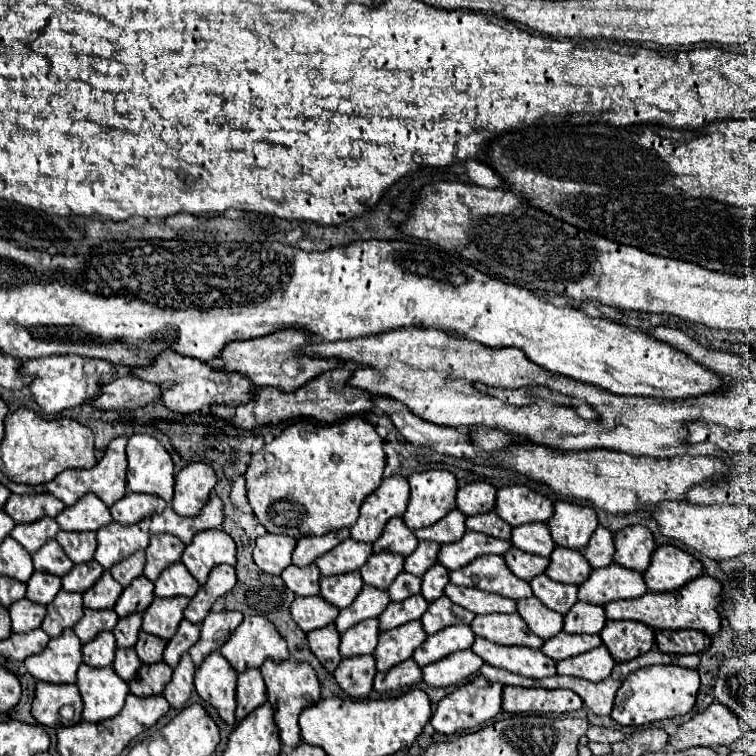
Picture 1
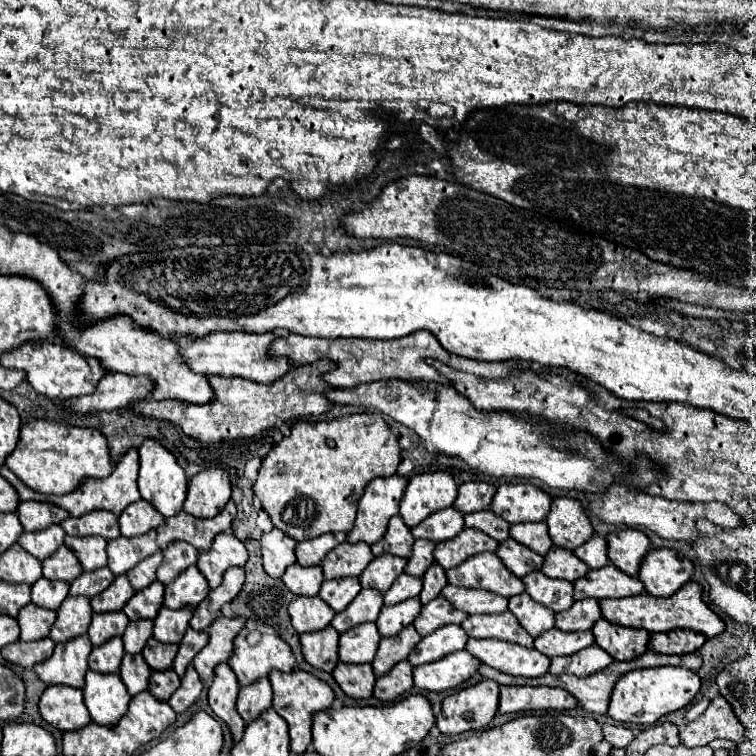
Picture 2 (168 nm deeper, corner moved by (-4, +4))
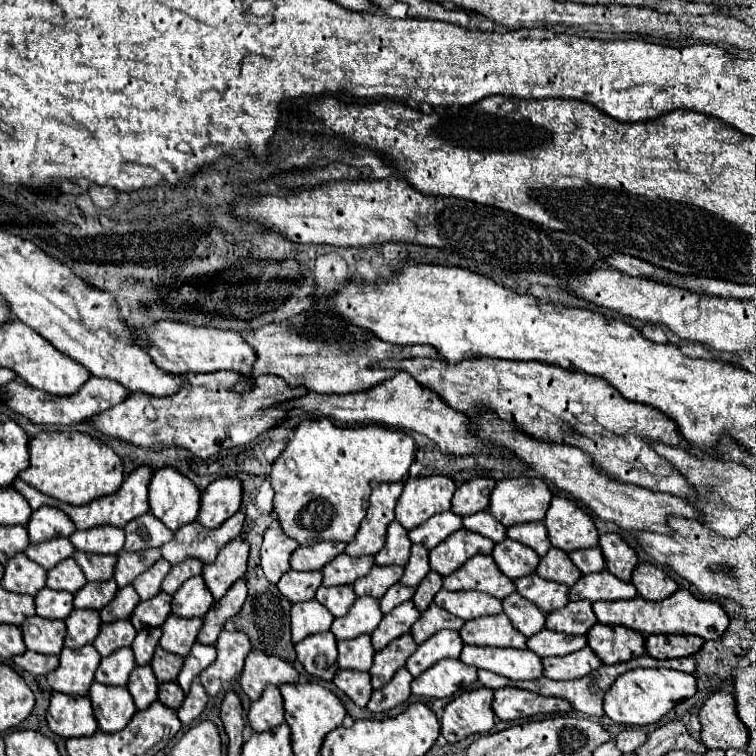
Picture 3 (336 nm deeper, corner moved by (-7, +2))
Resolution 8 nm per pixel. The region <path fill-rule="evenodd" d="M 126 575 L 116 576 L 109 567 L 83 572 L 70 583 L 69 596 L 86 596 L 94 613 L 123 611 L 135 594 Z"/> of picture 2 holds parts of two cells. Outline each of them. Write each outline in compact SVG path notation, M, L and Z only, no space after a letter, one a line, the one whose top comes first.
M109 567L99 568L93 572L83 572L70 583L69 596L93 598L106 590L113 581L115 581L115 575Z
M126 575L116 576L115 581L106 590L90 598L90 603L94 613L123 611L123 607L132 599L135 592Z

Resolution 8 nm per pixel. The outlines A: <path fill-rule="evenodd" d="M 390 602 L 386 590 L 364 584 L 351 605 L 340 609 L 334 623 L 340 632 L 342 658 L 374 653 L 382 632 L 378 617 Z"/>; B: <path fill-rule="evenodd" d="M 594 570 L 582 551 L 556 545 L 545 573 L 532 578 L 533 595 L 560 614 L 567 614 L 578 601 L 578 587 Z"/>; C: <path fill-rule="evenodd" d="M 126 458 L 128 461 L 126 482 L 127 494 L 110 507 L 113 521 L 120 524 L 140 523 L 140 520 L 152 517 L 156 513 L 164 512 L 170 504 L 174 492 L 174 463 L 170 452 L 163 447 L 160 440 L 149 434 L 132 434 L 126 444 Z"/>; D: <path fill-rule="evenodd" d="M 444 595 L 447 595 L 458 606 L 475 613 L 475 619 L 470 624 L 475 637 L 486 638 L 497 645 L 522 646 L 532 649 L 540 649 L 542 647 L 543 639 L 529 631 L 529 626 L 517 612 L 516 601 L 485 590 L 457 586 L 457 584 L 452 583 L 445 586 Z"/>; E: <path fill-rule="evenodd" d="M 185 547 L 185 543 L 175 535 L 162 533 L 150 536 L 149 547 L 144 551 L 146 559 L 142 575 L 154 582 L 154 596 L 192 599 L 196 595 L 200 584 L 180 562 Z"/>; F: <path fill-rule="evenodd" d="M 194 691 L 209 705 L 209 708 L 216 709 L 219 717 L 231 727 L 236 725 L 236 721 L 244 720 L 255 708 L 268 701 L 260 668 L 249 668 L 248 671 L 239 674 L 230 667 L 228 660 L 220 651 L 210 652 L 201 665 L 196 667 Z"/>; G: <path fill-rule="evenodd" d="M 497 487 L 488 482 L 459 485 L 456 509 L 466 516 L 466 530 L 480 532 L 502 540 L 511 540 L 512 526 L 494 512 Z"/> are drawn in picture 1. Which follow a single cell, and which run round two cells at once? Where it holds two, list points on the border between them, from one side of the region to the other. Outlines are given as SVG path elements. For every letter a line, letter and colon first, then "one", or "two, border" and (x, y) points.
A: two, border (377, 618), (363, 619), (340, 633)
B: two, border (544, 574), (554, 581), (563, 581), (578, 586)
C: two, border (128, 491), (156, 494), (169, 503)
D: two, border (516, 611), (510, 613), (480, 613), (475, 615)
E: two, border (179, 561), (171, 563), (156, 578), (155, 582)
F: two, border (239, 674), (235, 682), (234, 717), (236, 720)
G: two, border (493, 511), (484, 511), (466, 516)

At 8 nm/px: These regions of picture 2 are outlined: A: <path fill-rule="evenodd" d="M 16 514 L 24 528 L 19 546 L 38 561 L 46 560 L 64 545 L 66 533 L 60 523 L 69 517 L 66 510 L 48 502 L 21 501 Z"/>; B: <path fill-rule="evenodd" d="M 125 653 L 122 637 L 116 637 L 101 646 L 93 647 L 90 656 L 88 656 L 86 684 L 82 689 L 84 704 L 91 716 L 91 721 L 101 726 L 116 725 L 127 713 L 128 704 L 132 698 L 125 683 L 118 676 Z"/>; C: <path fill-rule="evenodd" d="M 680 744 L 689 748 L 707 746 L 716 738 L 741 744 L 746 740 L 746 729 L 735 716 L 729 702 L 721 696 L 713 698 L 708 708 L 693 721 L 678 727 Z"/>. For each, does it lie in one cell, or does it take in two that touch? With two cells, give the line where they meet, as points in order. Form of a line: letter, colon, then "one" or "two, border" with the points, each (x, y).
A: two, border (59, 525), (53, 523), (49, 527), (36, 531), (24, 531)
B: two, border (88, 669), (101, 673), (117, 674)
C: one

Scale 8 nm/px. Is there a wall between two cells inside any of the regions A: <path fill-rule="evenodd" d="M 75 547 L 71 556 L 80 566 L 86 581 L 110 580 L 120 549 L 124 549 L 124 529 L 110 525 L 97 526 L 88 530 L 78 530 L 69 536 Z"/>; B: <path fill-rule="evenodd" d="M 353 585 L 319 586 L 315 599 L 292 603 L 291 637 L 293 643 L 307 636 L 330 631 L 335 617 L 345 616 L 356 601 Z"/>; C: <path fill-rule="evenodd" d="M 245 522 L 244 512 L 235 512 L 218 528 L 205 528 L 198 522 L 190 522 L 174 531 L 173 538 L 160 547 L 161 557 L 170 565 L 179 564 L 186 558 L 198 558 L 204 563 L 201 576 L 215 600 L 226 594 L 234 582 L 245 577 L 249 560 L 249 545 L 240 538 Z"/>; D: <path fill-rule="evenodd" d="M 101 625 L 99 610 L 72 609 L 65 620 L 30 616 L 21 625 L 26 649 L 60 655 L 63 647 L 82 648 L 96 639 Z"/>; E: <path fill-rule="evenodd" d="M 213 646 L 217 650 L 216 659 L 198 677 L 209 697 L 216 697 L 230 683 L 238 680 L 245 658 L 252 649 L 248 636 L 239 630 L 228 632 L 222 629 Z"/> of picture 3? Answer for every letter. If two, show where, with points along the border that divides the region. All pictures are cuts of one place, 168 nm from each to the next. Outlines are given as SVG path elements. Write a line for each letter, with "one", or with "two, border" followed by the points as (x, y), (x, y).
A: two, border (75, 550), (80, 549), (82, 551), (114, 555)
B: two, border (314, 599), (317, 599), (335, 616)
C: two, border (238, 537), (231, 539), (212, 561), (204, 563)
D: two, border (65, 620), (65, 633), (64, 646)
E: one

